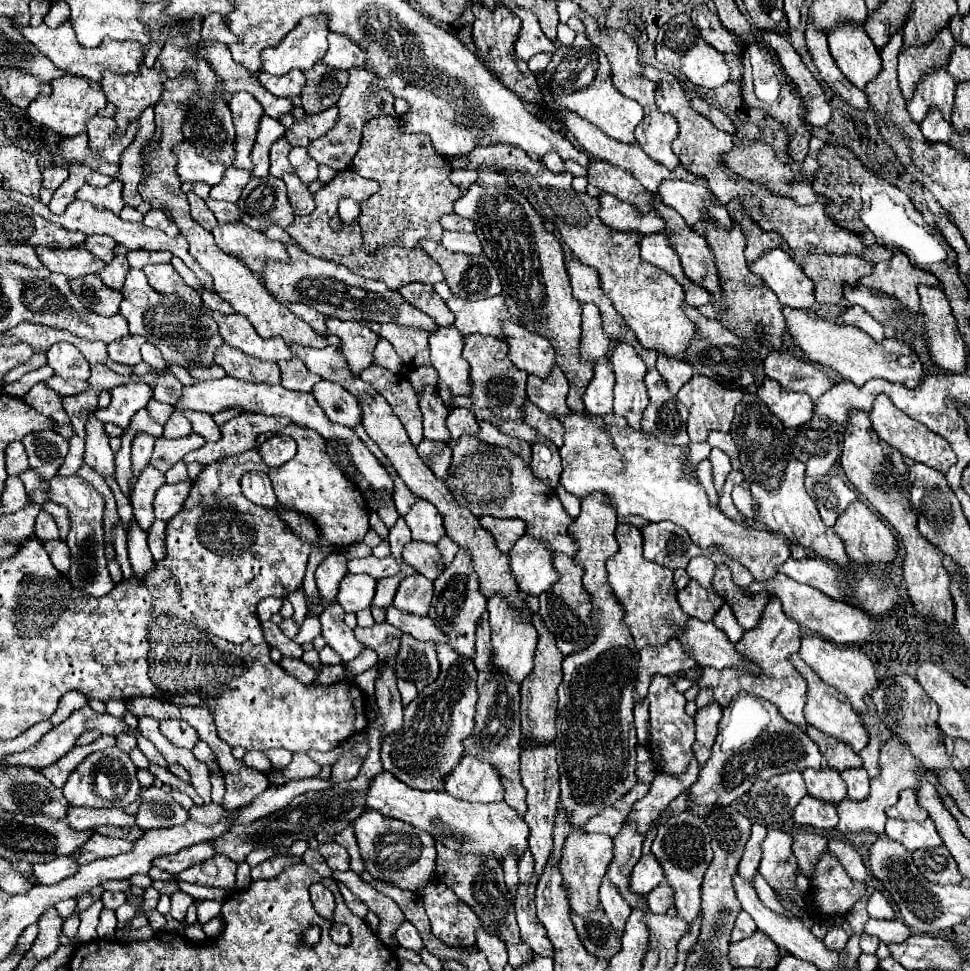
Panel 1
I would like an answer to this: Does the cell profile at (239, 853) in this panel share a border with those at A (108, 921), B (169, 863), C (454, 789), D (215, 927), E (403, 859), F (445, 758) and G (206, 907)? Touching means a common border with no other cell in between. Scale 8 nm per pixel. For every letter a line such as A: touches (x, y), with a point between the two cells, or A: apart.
A: apart
B: touches (214, 847)
C: apart
D: apart
E: touches (359, 815)
F: touches (379, 752)
G: apart

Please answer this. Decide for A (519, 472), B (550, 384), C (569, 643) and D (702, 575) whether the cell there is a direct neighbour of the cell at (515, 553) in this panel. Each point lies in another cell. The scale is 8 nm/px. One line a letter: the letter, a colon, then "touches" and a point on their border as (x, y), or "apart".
A: touches (540, 542)
B: apart
C: touches (557, 574)
D: apart

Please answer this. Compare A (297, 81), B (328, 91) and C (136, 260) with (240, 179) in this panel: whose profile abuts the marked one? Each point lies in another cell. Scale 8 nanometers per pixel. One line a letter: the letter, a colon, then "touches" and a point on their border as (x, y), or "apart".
A: apart
B: apart
C: apart

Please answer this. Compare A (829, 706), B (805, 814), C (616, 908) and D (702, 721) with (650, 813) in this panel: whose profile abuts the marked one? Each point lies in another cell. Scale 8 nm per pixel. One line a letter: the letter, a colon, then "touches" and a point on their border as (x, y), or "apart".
A: apart
B: apart
C: apart
D: touches (697, 761)

